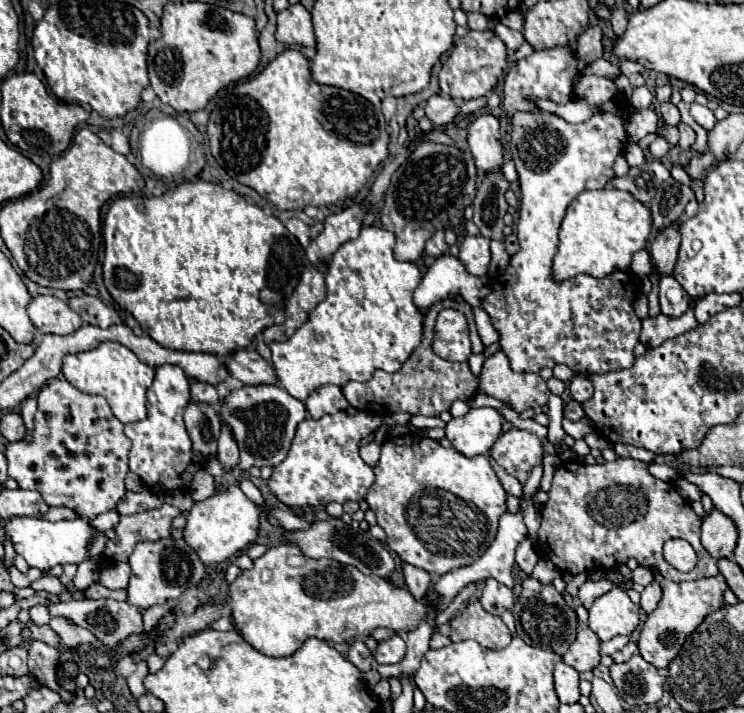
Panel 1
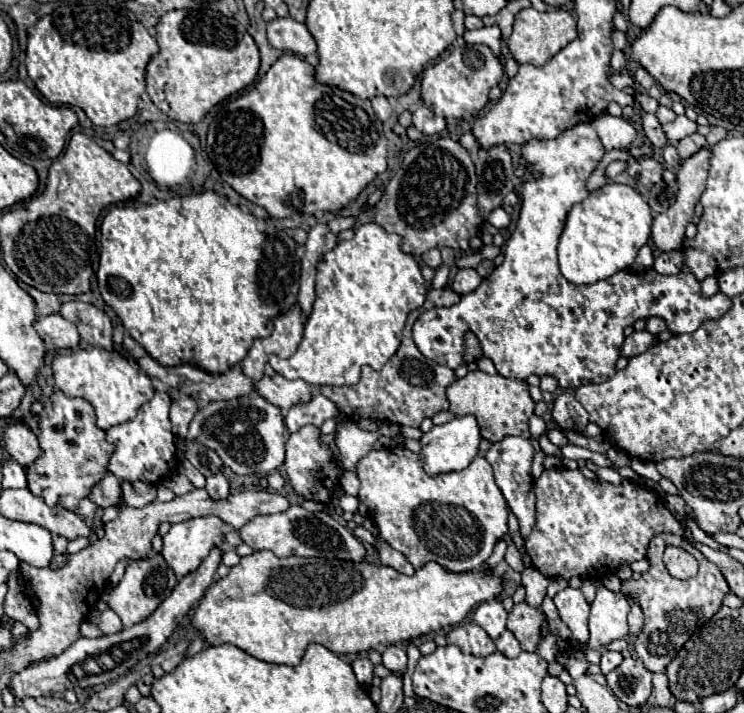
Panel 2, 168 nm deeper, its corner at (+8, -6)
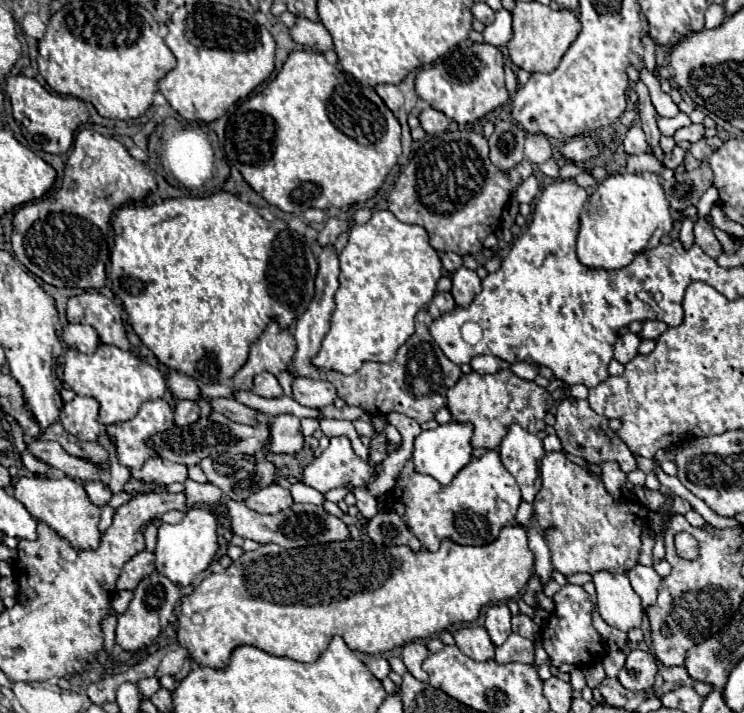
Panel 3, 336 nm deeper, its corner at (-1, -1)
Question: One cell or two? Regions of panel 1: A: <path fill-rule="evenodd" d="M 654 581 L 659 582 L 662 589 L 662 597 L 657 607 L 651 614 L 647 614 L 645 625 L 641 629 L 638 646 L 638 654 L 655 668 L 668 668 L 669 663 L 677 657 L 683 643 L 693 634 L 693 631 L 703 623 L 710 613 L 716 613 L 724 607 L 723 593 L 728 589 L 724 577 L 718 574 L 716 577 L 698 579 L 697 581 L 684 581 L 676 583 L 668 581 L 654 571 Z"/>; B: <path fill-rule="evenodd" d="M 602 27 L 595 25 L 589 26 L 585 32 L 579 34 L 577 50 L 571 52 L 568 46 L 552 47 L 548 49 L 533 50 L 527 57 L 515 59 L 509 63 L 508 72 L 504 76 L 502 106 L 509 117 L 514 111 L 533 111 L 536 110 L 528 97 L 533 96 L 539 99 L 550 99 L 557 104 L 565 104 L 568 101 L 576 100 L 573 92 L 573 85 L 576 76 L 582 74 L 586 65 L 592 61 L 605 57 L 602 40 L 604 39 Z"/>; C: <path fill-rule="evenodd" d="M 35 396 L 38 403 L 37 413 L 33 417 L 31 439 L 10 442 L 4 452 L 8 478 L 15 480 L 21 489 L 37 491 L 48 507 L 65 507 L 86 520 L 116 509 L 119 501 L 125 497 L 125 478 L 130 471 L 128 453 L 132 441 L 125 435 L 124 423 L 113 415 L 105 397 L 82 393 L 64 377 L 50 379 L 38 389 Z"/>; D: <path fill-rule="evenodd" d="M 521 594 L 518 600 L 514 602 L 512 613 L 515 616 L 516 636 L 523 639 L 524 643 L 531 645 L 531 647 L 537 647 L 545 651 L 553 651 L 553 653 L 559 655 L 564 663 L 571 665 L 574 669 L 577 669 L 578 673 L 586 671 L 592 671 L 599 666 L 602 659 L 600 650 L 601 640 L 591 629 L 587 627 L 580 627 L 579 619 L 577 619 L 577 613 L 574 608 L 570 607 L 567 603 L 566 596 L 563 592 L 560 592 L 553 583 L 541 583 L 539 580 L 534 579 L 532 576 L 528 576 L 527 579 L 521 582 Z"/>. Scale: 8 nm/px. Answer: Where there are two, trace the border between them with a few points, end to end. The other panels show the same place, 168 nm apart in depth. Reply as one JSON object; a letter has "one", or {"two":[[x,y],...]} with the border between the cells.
{"A":"one","B":"one","C":"one","D":{"two":[[581,627],[577,631],[574,641],[561,657]]}}

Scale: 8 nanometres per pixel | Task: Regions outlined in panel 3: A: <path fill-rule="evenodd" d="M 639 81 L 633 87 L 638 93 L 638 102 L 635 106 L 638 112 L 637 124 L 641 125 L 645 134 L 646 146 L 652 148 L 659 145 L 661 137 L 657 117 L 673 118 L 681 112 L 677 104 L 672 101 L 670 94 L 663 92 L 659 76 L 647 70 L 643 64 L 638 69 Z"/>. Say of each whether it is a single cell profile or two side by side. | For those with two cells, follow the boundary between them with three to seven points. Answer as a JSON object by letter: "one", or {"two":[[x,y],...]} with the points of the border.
{"A":{"two":[[639,81],[647,87],[651,104],[658,115]]}}

